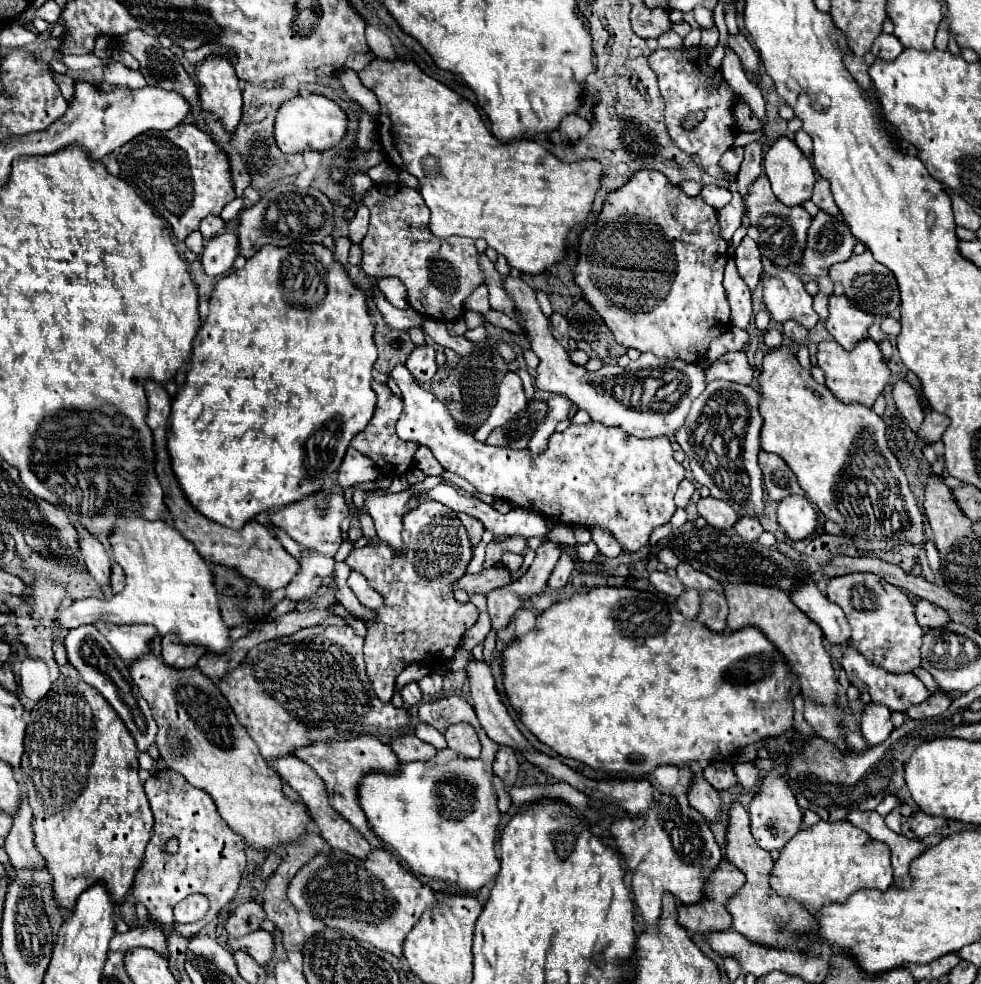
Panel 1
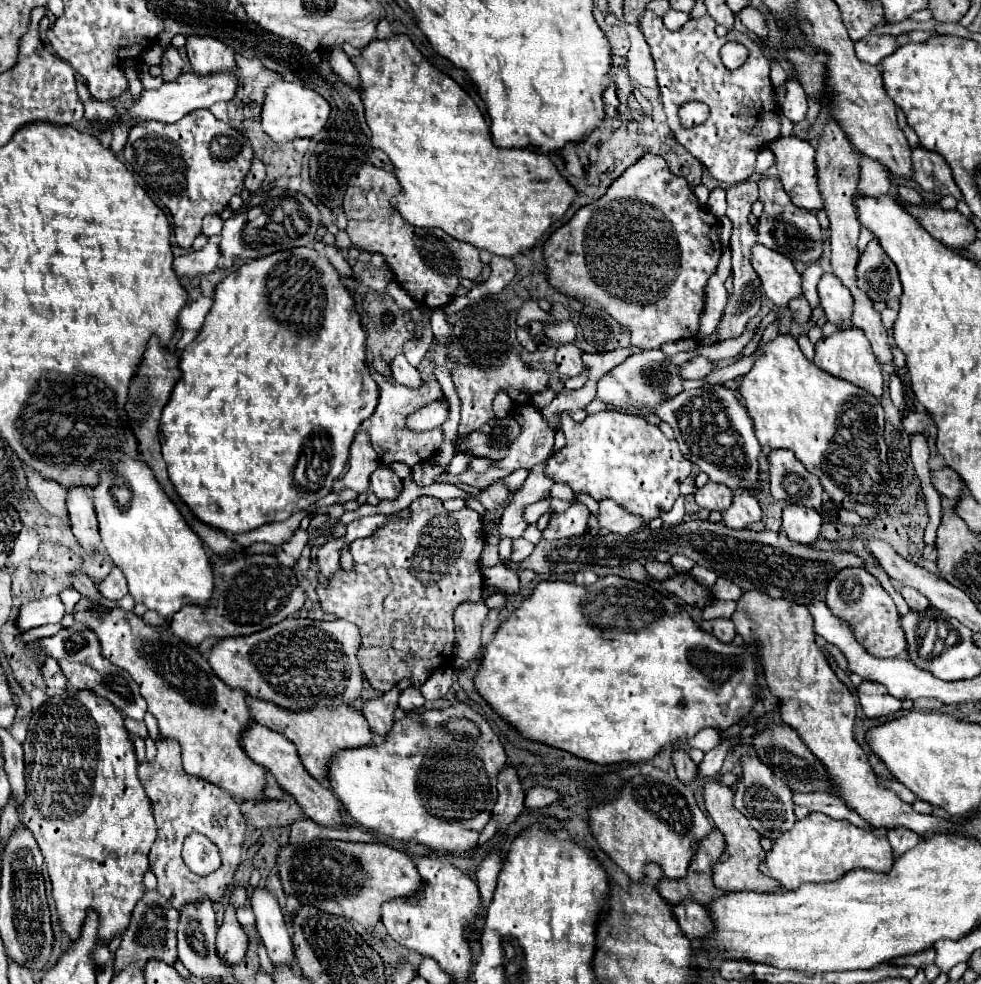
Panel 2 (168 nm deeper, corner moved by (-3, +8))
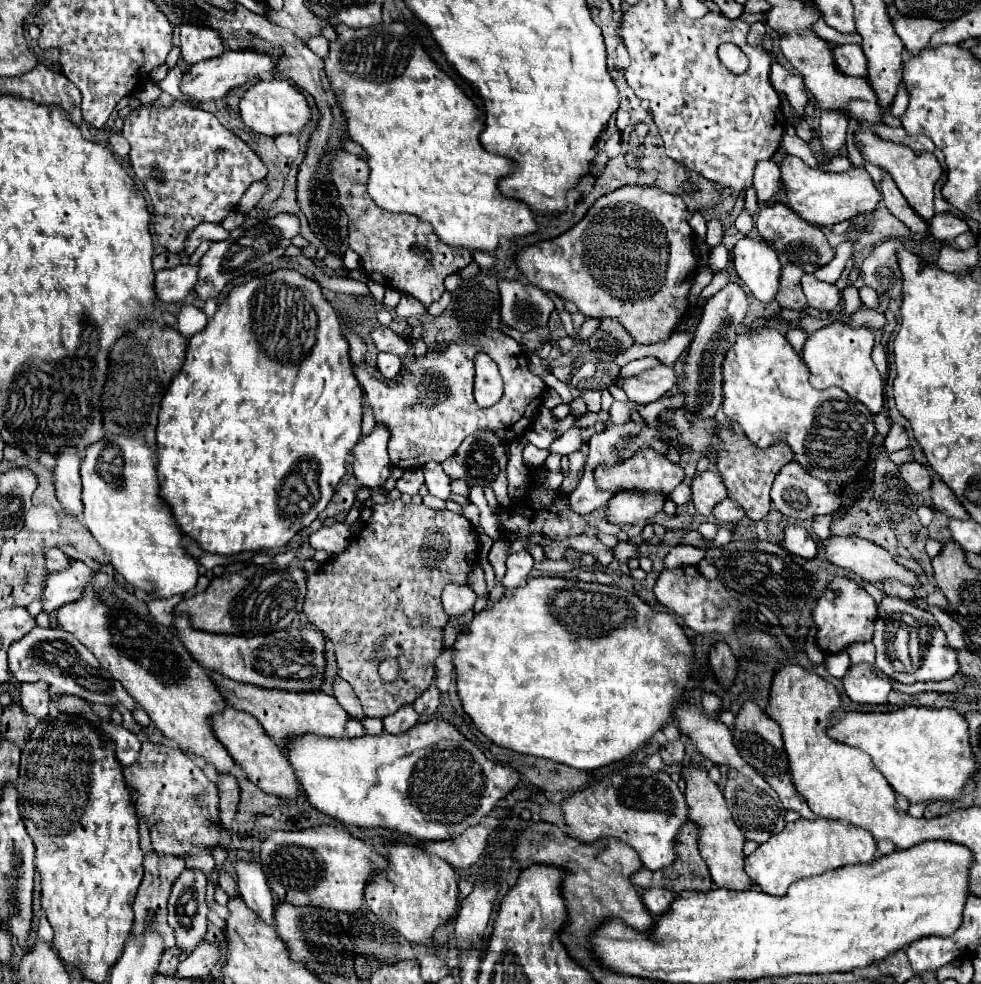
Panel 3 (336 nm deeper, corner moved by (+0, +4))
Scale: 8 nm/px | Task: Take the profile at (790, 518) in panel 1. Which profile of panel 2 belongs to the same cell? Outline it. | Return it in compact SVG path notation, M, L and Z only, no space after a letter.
M787 505L783 509L783 531L793 543L813 545L821 531L821 515L803 505Z

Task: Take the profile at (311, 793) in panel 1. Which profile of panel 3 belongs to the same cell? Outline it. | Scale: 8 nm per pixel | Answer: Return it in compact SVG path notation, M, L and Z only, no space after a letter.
M226 707L226 711L214 715L212 729L218 737L218 741L228 749L232 759L246 771L248 779L256 783L262 791L272 793L282 799L298 799L302 795L302 787L298 787L298 779L294 775L294 769L290 767L286 755L280 751L280 747L266 735L262 725L244 711L234 711L234 707Z

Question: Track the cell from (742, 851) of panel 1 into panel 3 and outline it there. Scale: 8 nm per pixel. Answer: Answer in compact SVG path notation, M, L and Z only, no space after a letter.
M684 769L682 777L686 779L686 801L690 805L690 819L696 821L702 827L702 835L700 835L700 855L706 861L712 881L716 887L726 887L726 889L734 889L734 891L746 891L752 887L750 877L744 873L744 843L746 837L742 833L742 829L736 827L722 791L718 789L718 785L708 777L708 773L704 769Z

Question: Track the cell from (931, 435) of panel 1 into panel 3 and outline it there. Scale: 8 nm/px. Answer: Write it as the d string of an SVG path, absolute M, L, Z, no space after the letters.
M894 423L894 425L890 427L886 439L884 439L884 447L886 447L888 451L898 451L898 449L908 447L908 443L910 443L910 441L908 441L908 433L906 433L906 429L904 429L902 425Z

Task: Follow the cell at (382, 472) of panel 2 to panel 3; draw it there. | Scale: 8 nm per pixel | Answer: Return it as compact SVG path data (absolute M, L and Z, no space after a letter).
M376 425L374 431L358 441L356 449L352 451L352 467L354 467L354 477L360 481L364 487L380 489L390 473L392 473L392 463L386 451L390 433L386 427Z

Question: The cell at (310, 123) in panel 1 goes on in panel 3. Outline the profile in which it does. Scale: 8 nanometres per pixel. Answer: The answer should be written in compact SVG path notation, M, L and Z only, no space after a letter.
M258 81L256 85L252 85L240 101L240 115L254 133L268 137L278 137L282 133L298 135L302 129L308 127L312 119L306 97L288 81Z

